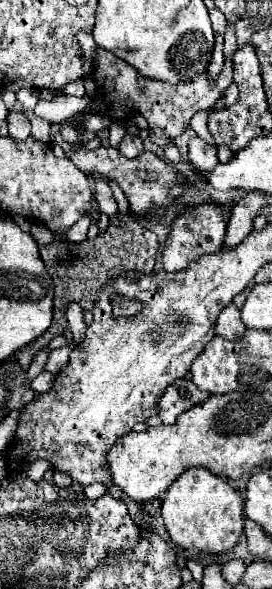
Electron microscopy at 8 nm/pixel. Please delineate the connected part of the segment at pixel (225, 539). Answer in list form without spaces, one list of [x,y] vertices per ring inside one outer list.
[[[188,468],[166,490],[162,518],[176,546],[220,554],[232,550],[244,532],[244,502],[222,478],[204,468]]]

